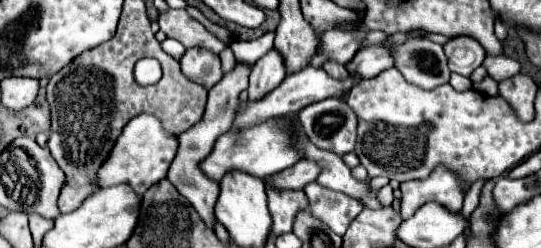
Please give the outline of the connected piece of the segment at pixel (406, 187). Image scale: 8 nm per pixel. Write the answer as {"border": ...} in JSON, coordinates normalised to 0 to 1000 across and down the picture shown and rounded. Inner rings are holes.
{"border":[[[810,665],[787,722],[743,738],[739,762],[743,762],[747,883],[765,867],[765,851],[791,810],[824,819],[824,835],[839,835],[839,851],[850,851],[858,778],[861,778],[854,754],[850,706],[843,690],[832,690],[821,665]]]}

